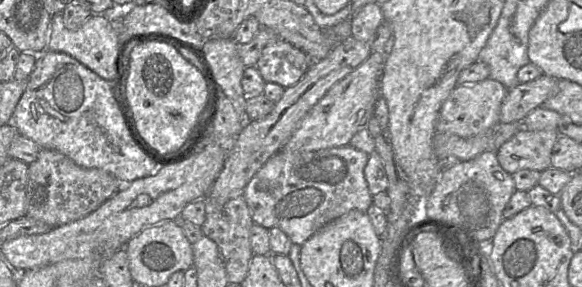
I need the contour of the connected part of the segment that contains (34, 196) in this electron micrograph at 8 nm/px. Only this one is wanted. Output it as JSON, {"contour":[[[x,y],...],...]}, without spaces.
{"contour":[[[42,148],[37,159],[28,167],[26,216],[50,227],[61,226],[97,210],[122,185],[116,177],[104,170],[81,167],[58,151]]]}

